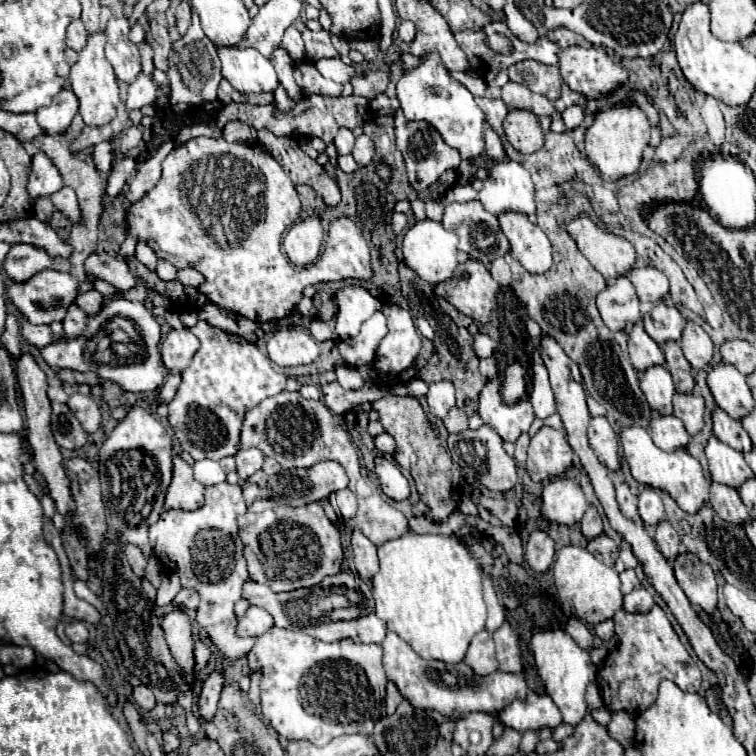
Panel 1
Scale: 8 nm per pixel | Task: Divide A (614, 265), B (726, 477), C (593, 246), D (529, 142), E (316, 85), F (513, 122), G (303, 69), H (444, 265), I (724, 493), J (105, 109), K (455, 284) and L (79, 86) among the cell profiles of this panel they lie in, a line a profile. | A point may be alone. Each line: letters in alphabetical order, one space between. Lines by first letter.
A C
B
D F
E G
H
I
J L
K

